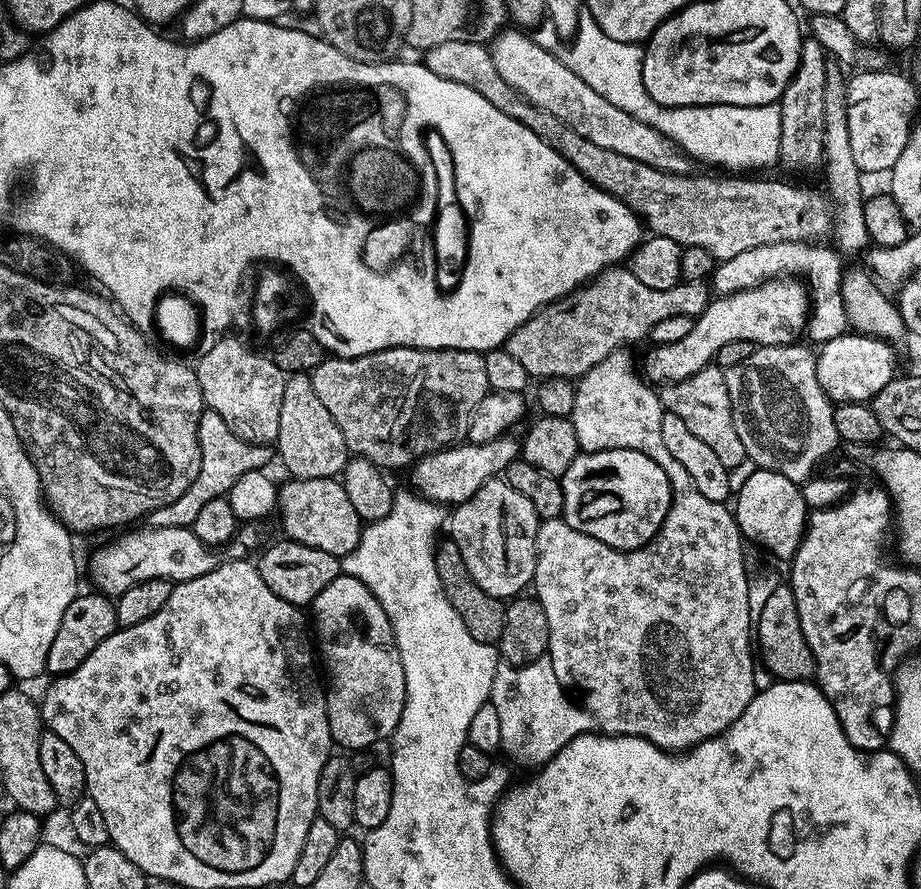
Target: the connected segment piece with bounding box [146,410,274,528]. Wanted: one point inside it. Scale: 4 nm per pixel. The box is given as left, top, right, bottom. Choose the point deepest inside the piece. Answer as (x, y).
(224, 456)

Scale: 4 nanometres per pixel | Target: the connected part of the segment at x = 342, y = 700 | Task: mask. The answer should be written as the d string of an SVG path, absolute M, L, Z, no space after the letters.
M343 574L334 578L334 582L330 582L330 586L322 590L322 594L318 594L318 598L310 605L310 611L312 611L310 620L314 625L318 656L322 661L323 671L324 668L328 671L326 703L333 741L339 747L341 744L342 747L348 748L344 750L368 750L373 747L371 744L376 744L379 740L387 741L402 718L402 710L406 702L406 674L402 670L400 651L396 648L396 639L388 621L388 612L382 610L371 588L366 587L358 578Z

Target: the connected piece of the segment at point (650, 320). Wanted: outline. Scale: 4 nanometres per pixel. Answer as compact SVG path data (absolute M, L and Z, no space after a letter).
M631 267L605 268L593 280L589 280L569 296L539 308L526 323L518 326L518 330L508 335L506 350L517 362L526 366L529 377L579 378L594 366L598 366L598 362L605 360L610 353L619 352L625 346L632 346L628 344L642 339L643 336L644 339L651 337L654 326L658 326L658 322L663 322L666 318L674 318L674 314L686 314L693 318L701 316L706 310L709 299L709 285L702 280L686 280L670 290L650 290L650 286L642 286L642 282L634 278Z

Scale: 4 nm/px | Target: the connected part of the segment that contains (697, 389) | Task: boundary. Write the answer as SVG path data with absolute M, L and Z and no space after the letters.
M709 366L698 370L685 380L668 382L662 388L662 403L669 412L673 412L697 438L702 438L714 455L722 461L722 466L729 470L736 470L740 463L745 463L742 438L738 438L738 430L734 430L734 418L730 410L730 390L726 390L726 378L724 369Z

